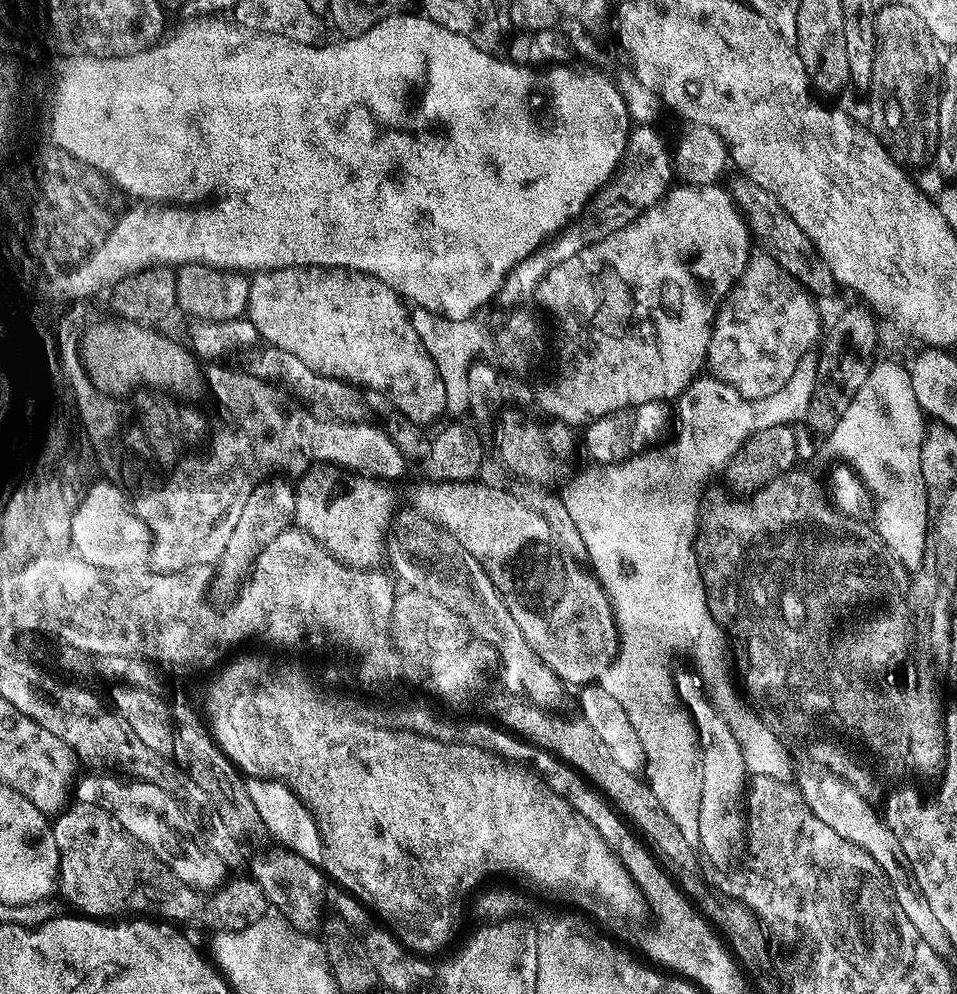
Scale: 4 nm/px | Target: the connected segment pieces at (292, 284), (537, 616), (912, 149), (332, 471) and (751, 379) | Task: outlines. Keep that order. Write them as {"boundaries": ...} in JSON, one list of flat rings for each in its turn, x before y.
{"boundaries":[[[275,268,269,272,255,273,251,277,251,281,252,285,250,286,250,298,248,299,246,319,254,322,261,341,265,345,277,348,278,350,286,350,287,353,294,354,299,361,306,362,306,366,310,366,310,369,320,375,342,380,360,390,363,390,362,388,369,388,370,391,377,392,380,396,385,396,404,415,401,417,405,421,427,426,427,424,434,423,440,415,445,415,444,387,440,382,440,376,437,375,432,360,429,359,420,344,420,339,412,325,410,312,406,307,405,301,397,296,396,292,390,286,386,286,378,278,368,276,364,272,349,272,346,268]],[[441,480,439,482,423,482,412,492,411,507,427,520,441,524,446,531,454,534,474,558,486,570,490,582,494,582,494,590,510,610,510,618,522,630,524,641,530,650,550,670,558,674,565,685,583,686,597,683,603,677,606,669,612,664,618,651,618,637,616,634,616,619,612,614,612,607,608,602,608,595,595,575,583,572,579,563,572,562,567,568,565,557,556,546,550,534,550,526,542,522,530,506,522,503,519,495,503,492,500,488,491,488,488,484,470,480]],[[892,2,892,4,884,4,876,12,876,21,871,21,870,35,874,41,872,45,872,81,870,86,866,89,866,96,868,96,868,112,872,115,872,124,870,123,871,131,874,133,877,140,885,145,893,160,899,162,901,165,909,166,908,164,920,164,924,160,924,155,927,154,928,148,930,152,930,144,924,141,924,91,928,88,928,79,932,75,937,75,938,72,938,56,936,60,937,45,932,39,932,35,924,28,922,18,918,18,918,14,914,14,914,10,910,10,910,6,902,6,899,2]],[[316,466,304,474,300,484,295,485,295,527,310,534,343,564,358,568,377,567,385,559,386,537,394,520,392,510,396,496,388,489,391,487,379,478,352,474,347,477,348,488,344,488,341,473,332,466]],[[753,255,717,307,707,371,747,400,774,395,786,386,795,367,821,339,820,316,812,303,813,297,782,271,774,258]]]}

